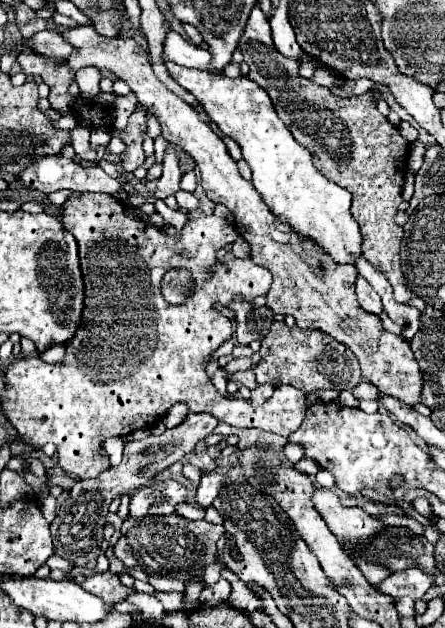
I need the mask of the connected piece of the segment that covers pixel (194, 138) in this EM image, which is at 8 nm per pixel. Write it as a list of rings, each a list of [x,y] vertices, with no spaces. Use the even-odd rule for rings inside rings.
[[[76,26],[60,34],[66,36],[70,44],[74,44],[74,56],[68,60],[72,70],[94,66],[98,70],[106,68],[108,72],[114,72],[130,86],[138,102],[142,102],[148,112],[156,116],[166,142],[180,146],[194,158],[196,166],[200,168],[202,188],[208,200],[224,204],[232,212],[236,230],[250,244],[250,258],[254,264],[270,270],[274,276],[272,288],[266,294],[266,306],[274,314],[292,314],[296,318],[296,326],[302,330],[320,328],[338,342],[346,344],[360,362],[364,382],[374,384],[380,392],[396,396],[410,406],[420,404],[424,376],[410,350],[410,344],[400,336],[386,332],[378,316],[366,314],[358,306],[354,292],[354,280],[358,276],[356,268],[350,264],[334,264],[330,256],[326,256],[314,242],[302,240],[298,234],[294,234],[292,228],[288,228],[288,224],[274,218],[270,208],[262,204],[262,196],[258,196],[252,182],[244,180],[238,172],[238,166],[230,158],[222,138],[200,118],[200,114],[190,104],[186,104],[158,80],[144,48],[132,38],[104,38],[92,26]],[[318,264],[324,264],[326,268],[318,268]]]

